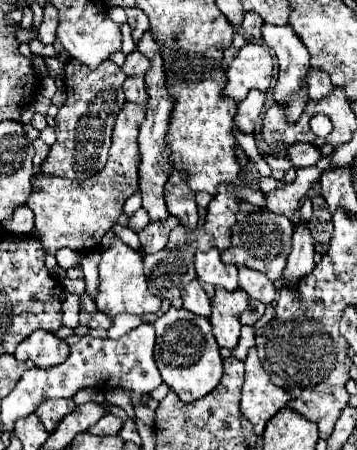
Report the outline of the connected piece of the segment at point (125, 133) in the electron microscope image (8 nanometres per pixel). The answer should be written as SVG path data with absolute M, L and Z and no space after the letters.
M124 103L114 123L108 163L94 177L86 179L86 183L44 173L32 177L32 193L26 205L36 215L36 233L44 253L56 253L62 247L82 253L92 251L122 215L124 201L138 189L138 131L144 119L146 103Z

